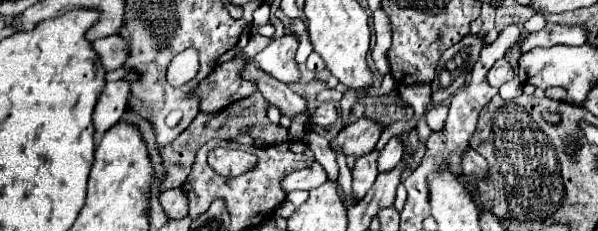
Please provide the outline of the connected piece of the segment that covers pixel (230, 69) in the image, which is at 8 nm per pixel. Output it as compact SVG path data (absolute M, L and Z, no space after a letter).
M235 59L217 65L211 75L203 79L197 89L191 91L191 95L199 101L199 111L219 113L231 103L245 99L255 91L255 85L239 77L239 69L243 69L243 63L247 61L249 59Z

